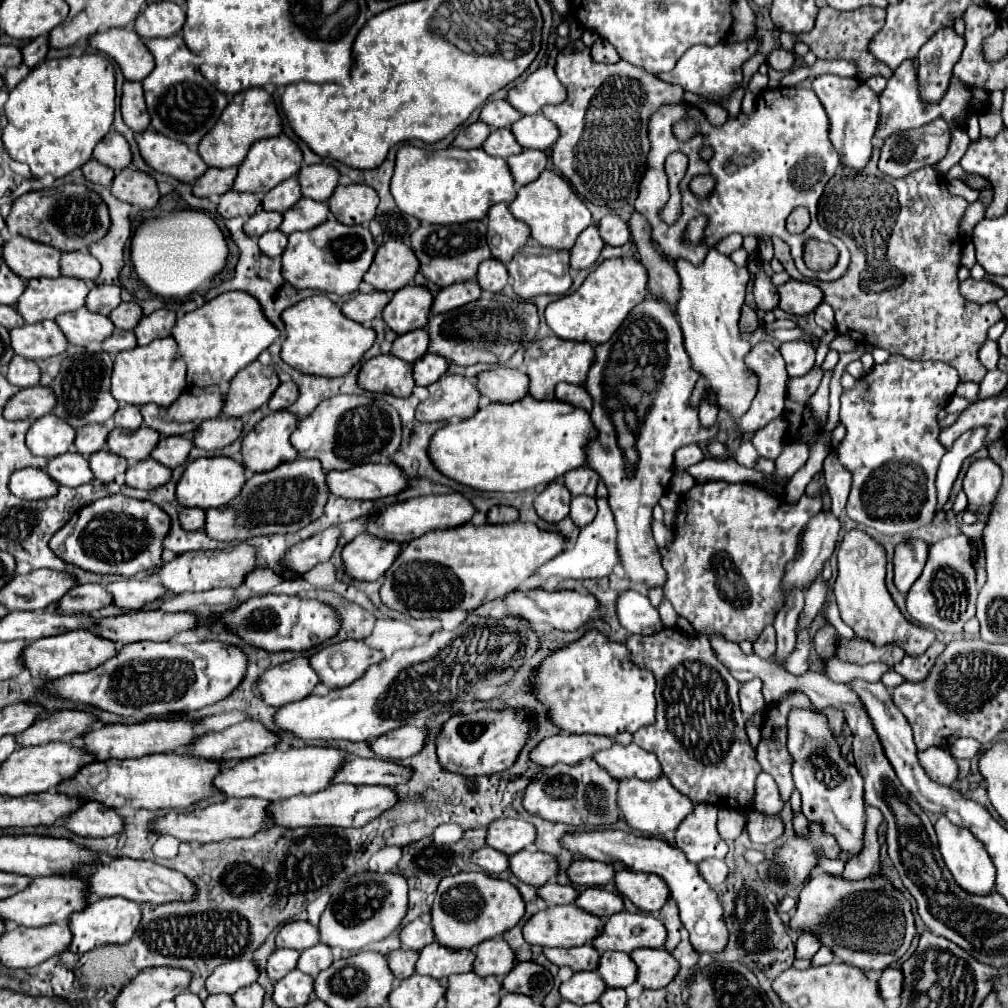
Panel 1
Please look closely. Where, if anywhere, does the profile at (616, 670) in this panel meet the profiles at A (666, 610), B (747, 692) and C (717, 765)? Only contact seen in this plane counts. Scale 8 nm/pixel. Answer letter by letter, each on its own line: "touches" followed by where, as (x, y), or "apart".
A: apart
B: apart
C: touches (654, 690)

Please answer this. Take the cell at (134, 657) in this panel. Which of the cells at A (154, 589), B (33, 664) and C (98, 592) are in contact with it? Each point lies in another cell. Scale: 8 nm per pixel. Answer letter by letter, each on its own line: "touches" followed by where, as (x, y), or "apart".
A: apart
B: touches (87, 671)
C: apart

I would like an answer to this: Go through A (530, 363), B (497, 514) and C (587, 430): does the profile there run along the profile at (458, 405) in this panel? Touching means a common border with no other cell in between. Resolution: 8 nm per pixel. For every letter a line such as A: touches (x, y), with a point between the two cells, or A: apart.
A: apart
B: apart
C: touches (463, 418)

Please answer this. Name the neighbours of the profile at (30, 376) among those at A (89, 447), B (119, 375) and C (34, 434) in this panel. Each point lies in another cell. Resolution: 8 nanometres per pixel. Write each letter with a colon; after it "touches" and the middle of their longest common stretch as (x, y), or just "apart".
A: apart
B: apart
C: apart

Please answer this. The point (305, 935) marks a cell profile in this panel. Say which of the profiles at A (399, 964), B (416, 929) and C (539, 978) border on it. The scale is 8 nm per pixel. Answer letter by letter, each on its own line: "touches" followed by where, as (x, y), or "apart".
A: apart
B: apart
C: apart

